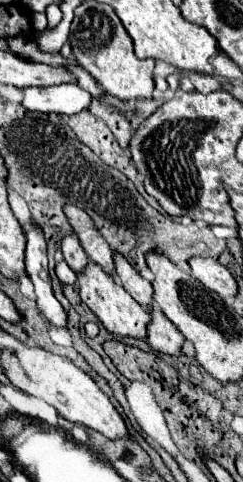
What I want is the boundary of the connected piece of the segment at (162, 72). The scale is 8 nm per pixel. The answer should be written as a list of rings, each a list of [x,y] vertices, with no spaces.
[[[156,63],[154,67],[154,83],[156,83],[156,89],[160,93],[166,93],[168,91],[168,83],[166,83],[166,77],[174,71],[174,67],[170,67],[168,63]]]

